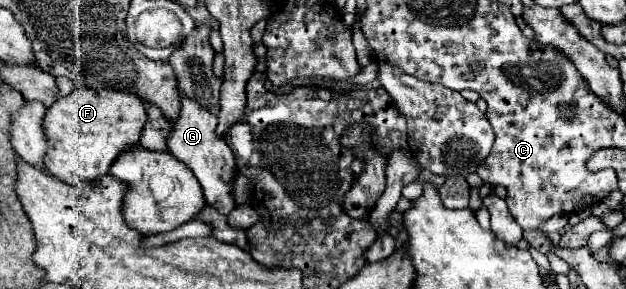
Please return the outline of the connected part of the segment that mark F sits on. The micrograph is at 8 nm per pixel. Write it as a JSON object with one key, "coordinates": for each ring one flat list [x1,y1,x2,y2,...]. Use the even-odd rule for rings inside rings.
{"coordinates":[[75,88,69,96,59,98,47,108,43,118,43,132,47,134,47,154,43,164,49,174,69,184,87,184,89,180,107,174,115,158,139,144,139,132,147,120,145,106,135,94,119,90,91,90]]}

